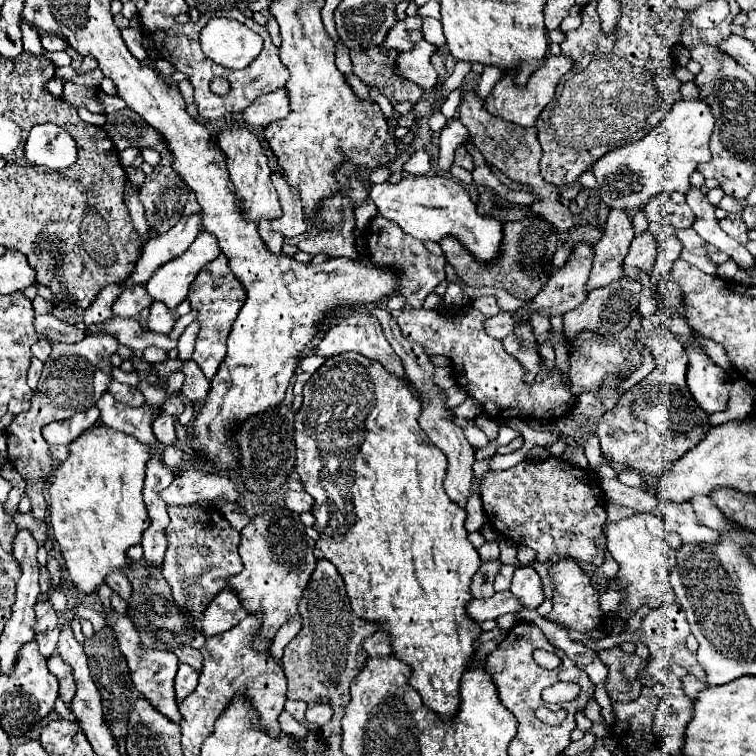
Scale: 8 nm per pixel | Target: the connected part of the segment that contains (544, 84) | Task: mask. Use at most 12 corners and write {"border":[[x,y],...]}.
{"border":[[545,57],[519,87],[509,71],[485,99],[485,109],[533,127],[575,61]]}

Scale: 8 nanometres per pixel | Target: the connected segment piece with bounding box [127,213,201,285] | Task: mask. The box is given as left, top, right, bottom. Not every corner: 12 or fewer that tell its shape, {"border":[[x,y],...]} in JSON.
{"border":[[201,213],[181,219],[143,245],[127,285],[147,283],[201,231]]}

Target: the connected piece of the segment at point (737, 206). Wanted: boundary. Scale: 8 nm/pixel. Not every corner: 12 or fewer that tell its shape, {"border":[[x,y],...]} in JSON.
{"border":[[725,195],[719,203],[723,211],[741,215],[744,202]]}

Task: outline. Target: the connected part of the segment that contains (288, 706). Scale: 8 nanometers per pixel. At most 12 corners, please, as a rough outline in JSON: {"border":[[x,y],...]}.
{"border":[[288,699],[284,710],[297,722],[306,724],[304,714],[307,703]]}

